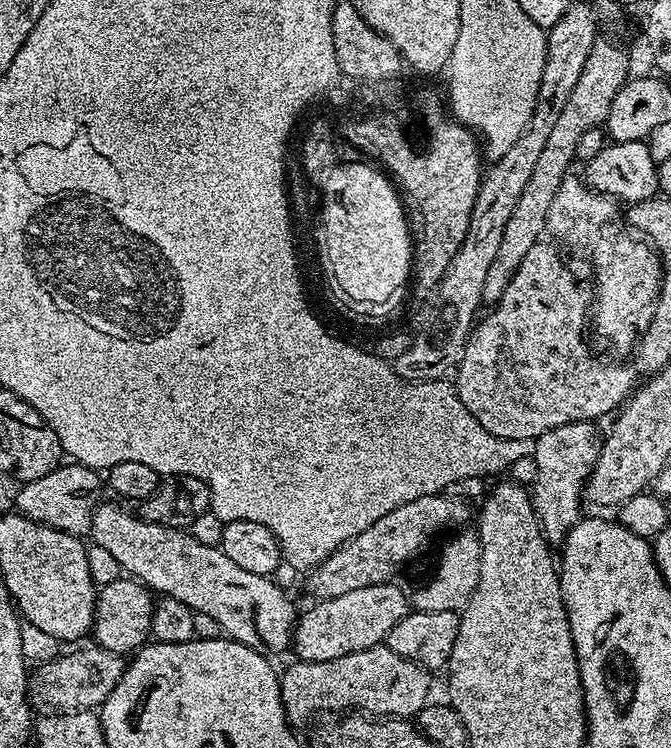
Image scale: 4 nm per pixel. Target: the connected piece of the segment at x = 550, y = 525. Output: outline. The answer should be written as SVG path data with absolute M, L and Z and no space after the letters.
M593 421L566 423L534 442L532 459L538 464L538 477L532 485L533 509L549 545L561 545L581 519L584 486L603 452L604 436L596 427Z

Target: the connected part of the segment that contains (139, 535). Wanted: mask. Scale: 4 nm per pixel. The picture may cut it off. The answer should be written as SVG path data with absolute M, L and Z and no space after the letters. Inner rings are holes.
M101 502L96 506L92 516L90 533L92 544L102 546L120 564L121 573L127 574L133 580L139 580L145 588L161 597L177 600L190 606L195 613L201 612L218 622L221 633L227 639L237 640L253 648L255 652L273 654L284 652L293 647L298 608L292 605L292 600L275 584L275 579L258 574L250 574L250 570L242 570L219 546L206 546L194 538L191 531L162 526L155 522L141 520L139 515L127 512L116 504Z

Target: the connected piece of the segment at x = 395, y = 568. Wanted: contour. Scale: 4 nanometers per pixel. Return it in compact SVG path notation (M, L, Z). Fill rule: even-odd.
M451 494L423 496L414 502L398 506L374 522L362 534L347 540L330 558L326 558L307 577L308 588L317 601L338 598L338 594L350 594L350 590L362 590L366 586L378 586L397 579L396 575L435 538L439 532L447 533L451 524L464 526L468 520L469 501L457 499Z

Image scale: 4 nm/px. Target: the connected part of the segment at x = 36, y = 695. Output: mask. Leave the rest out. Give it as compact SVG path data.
M99 646L91 647L81 652L65 651L58 659L39 665L30 676L31 699L37 705L40 703L44 710L56 714L90 712L104 705L122 678L126 660L119 652L111 652Z

